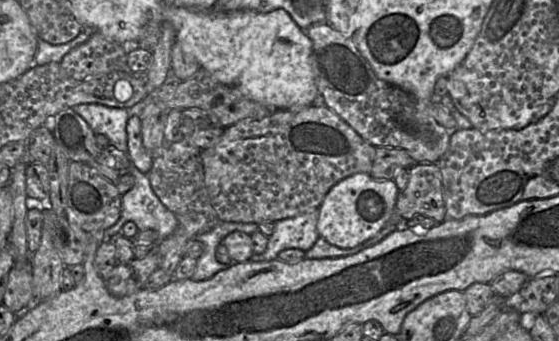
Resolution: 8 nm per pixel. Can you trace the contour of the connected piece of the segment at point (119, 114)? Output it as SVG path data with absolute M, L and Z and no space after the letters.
M79 104L72 108L96 135L105 135L110 144L128 154L127 121L132 109L108 107L103 104Z

